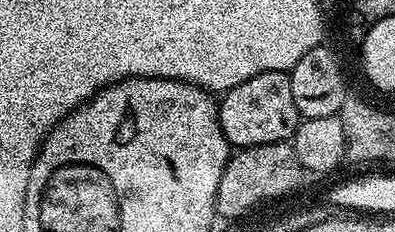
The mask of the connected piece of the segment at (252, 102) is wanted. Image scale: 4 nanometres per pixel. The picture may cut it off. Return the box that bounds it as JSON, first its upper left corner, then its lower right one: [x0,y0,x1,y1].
[218,72,302,149]

